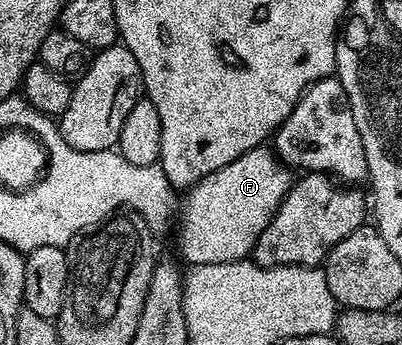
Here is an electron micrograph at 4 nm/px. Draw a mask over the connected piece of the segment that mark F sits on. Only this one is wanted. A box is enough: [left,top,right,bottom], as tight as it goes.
[178,145,292,266]

